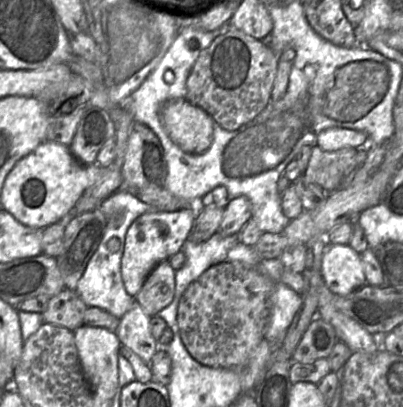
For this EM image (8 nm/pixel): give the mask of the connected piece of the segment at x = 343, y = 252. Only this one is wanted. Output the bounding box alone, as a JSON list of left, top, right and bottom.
[321,244,366,295]

